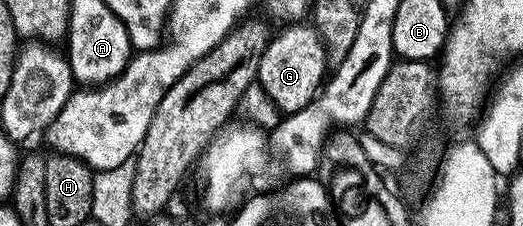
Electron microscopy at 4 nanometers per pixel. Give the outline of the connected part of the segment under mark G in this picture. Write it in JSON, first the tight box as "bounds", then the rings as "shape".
{"bounds":[257,24,327,115],"shape":[[[289,24],[276,31],[259,60],[257,82],[271,96],[282,115],[294,114],[311,104],[327,78],[325,45],[311,24]]]}

